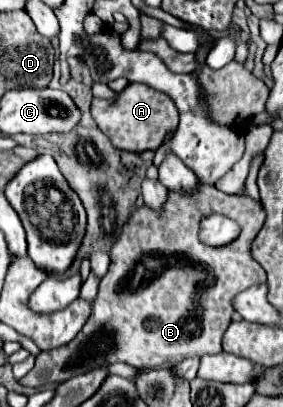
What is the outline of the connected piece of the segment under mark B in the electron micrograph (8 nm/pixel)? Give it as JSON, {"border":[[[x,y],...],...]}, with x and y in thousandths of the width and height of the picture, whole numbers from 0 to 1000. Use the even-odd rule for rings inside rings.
{"border":[[[756,455],[700,459],[700,474],[686,474],[686,479],[622,479],[622,474],[601,474],[601,479],[594,479],[594,494],[587,494],[587,504],[572,509],[565,523],[551,523],[551,518],[537,518],[537,514],[523,514],[523,509],[495,509],[488,518],[473,518],[473,528],[466,528],[459,543],[438,553],[431,577],[410,587],[410,597],[403,597],[403,607],[396,607],[396,617],[389,617],[389,661],[382,661],[382,671],[367,676],[367,686],[353,690],[346,725],[339,725],[339,735],[325,740],[325,774],[318,774],[318,784],[304,789],[304,799],[290,803],[290,813],[283,813],[240,848],[219,848],[219,853],[205,853],[205,857],[191,857],[191,862],[155,862],[155,867],[141,867],[141,872],[127,877],[127,897],[113,902],[113,912],[106,912],[92,926],[71,931],[71,941],[92,946],[92,951],[134,951],[134,941],[219,941],[219,936],[240,936],[240,931],[261,926],[261,921],[283,921],[283,916],[304,916],[304,912],[325,912],[325,907],[375,907],[382,897],[417,892],[417,887],[452,892],[452,897],[466,897],[466,902],[481,902],[481,907],[544,907],[544,902],[572,902],[572,897],[636,892],[643,882],[671,882],[671,872],[714,877],[714,872],[742,872],[742,867],[777,867],[777,862],[784,862],[784,823],[799,818],[799,803],[820,794],[820,774],[834,769],[834,764],[827,764],[827,749],[820,749],[827,730],[834,730],[841,720],[855,720],[862,710],[890,705],[890,700],[940,695],[940,666],[933,666],[933,656],[883,627],[890,592],[905,587],[912,568],[926,563],[933,538],[940,538],[940,523],[933,523],[933,514],[926,514],[926,504],[919,504],[912,494],[898,494],[898,489],[876,484],[869,474],[855,474],[855,479],[806,479],[806,474],[784,474],[784,469],[770,469]],[[742,523],[784,523],[784,528],[827,538],[827,543],[855,558],[848,582],[841,582],[834,592],[820,592],[813,602],[799,602],[799,607],[728,607],[721,597],[707,597],[707,587],[700,587],[700,553],[707,553],[707,538],[714,538],[721,528],[742,528]]]}

